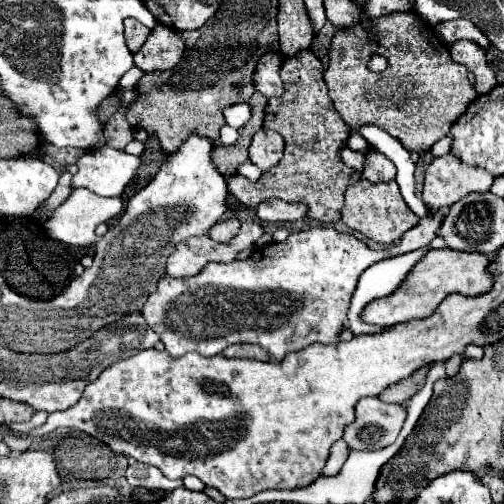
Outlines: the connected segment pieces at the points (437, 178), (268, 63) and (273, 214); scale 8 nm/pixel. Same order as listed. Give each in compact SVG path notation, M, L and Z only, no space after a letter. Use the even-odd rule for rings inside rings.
M453 154L435 158L423 180L423 202L429 212L439 212L471 192L487 192L493 176L483 168L463 166Z
M269 52L265 54L255 72L255 88L261 92L265 98L279 98L283 94L283 84L279 78L279 66L281 66L281 54Z
M267 200L257 206L257 216L265 222L295 222L307 218L303 204L287 204L283 200Z

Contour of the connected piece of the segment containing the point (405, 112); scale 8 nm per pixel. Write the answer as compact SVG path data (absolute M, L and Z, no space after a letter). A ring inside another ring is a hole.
M417 12L387 14L359 28L337 30L329 46L325 84L341 118L357 130L361 124L377 124L399 138L407 150L427 152L437 140L449 134L451 124L465 112L477 92L467 80L467 68L455 64L447 46L435 36ZM367 32L379 36L379 44L367 44ZM373 54L389 60L389 66L375 74L367 68Z

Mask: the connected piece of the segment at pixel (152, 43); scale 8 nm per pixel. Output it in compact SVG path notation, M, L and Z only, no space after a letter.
M157 24L139 52L135 52L135 64L143 72L151 70L169 70L173 68L183 54L183 40L167 26Z

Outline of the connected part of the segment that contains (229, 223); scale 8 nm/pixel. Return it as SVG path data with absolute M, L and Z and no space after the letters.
M229 218L229 220L223 220L223 222L217 222L215 228L209 230L209 236L215 240L215 242L229 242L241 228L241 222L237 218Z

